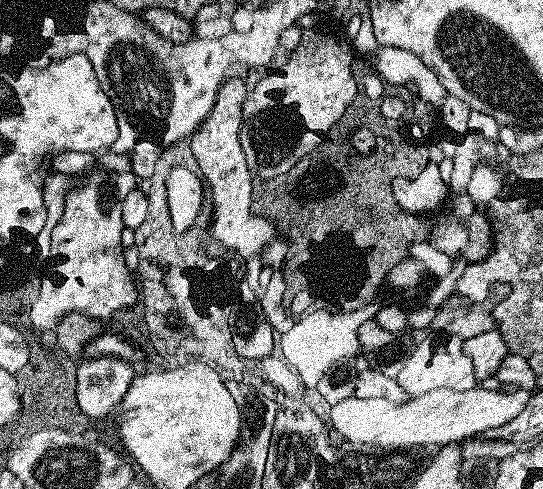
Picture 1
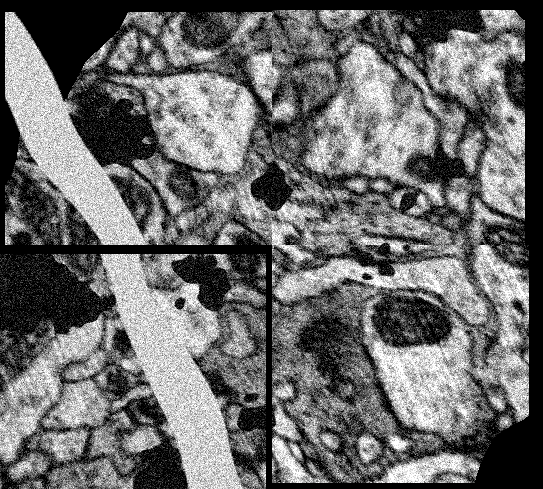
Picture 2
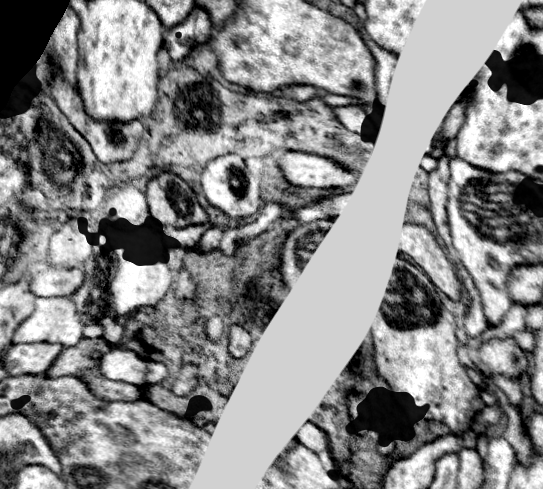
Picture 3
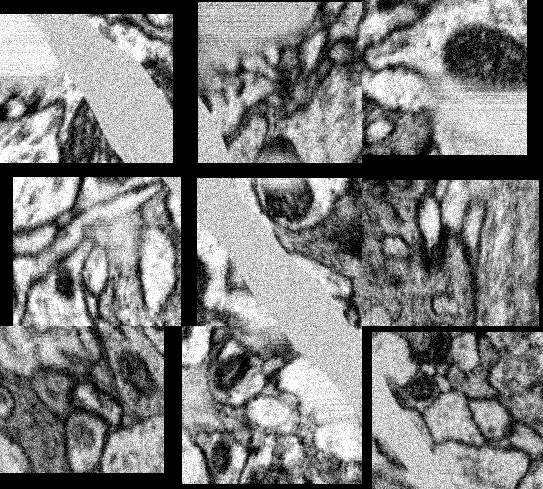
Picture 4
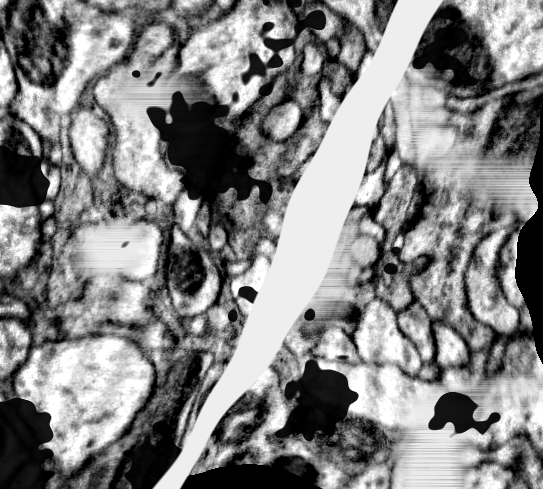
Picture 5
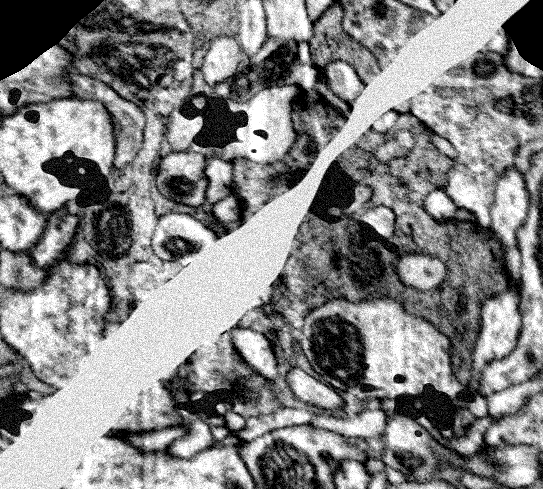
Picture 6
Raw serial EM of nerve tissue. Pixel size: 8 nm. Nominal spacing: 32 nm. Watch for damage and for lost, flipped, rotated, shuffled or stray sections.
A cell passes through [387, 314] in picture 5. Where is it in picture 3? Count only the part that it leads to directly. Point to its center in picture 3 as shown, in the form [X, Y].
[53, 319]

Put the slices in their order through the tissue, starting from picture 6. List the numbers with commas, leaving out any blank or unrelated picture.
6, 3, 4, 2, 1, 5

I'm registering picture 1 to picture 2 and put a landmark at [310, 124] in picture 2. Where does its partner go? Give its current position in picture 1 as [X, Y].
[108, 319]

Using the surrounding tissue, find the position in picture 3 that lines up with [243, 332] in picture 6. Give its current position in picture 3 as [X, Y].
[281, 169]

